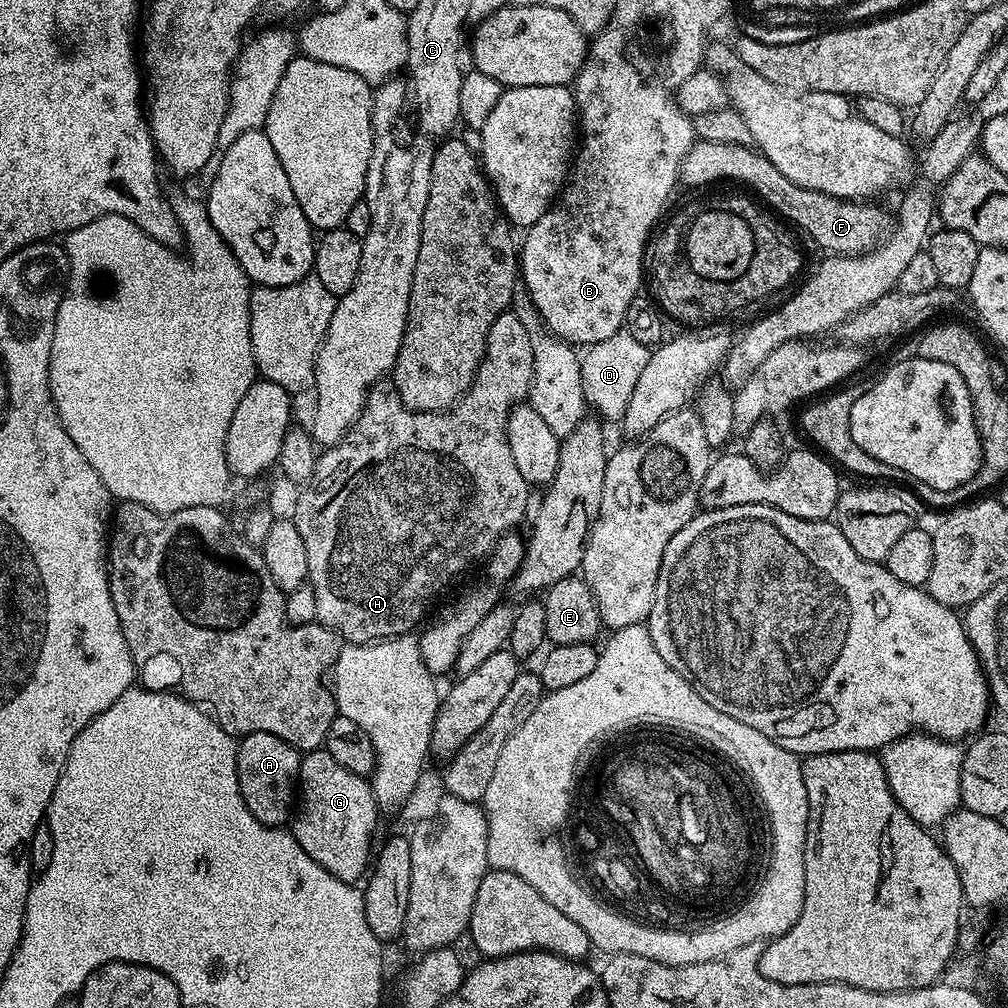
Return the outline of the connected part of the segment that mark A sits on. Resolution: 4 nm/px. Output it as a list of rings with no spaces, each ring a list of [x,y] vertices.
[[[255,732],[239,741],[236,749],[238,786],[250,814],[254,814],[258,822],[271,828],[289,823],[294,812],[294,801],[298,796],[300,758],[301,753],[274,734]]]

